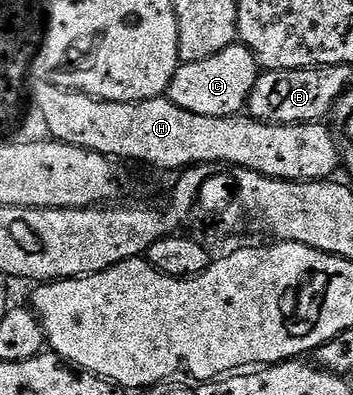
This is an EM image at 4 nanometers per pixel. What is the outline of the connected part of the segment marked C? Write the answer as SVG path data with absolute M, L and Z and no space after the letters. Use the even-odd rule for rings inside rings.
M236 44L209 56L209 60L193 60L179 65L166 92L177 108L193 112L197 116L234 118L247 110L247 101L257 84L261 67L248 46Z

